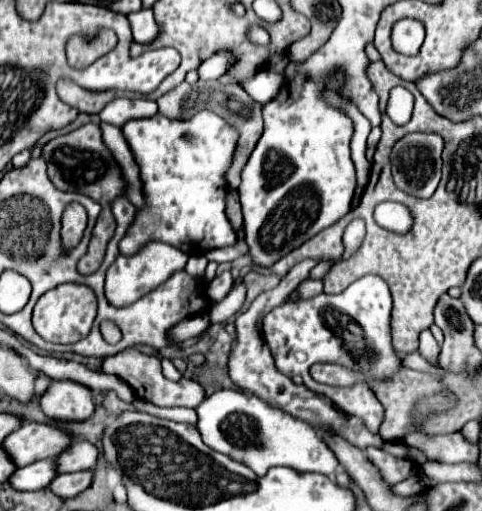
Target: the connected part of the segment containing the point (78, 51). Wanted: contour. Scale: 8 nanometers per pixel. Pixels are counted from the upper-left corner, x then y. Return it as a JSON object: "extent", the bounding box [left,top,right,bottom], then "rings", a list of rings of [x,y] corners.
{"extent":[67,30,117,70],"rings":[[[103,30],[103,34],[97,36],[93,42],[85,42],[81,38],[71,38],[67,44],[67,58],[69,64],[77,70],[83,70],[91,65],[93,60],[101,58],[109,50],[113,50],[117,44],[117,36],[111,30]]]}

